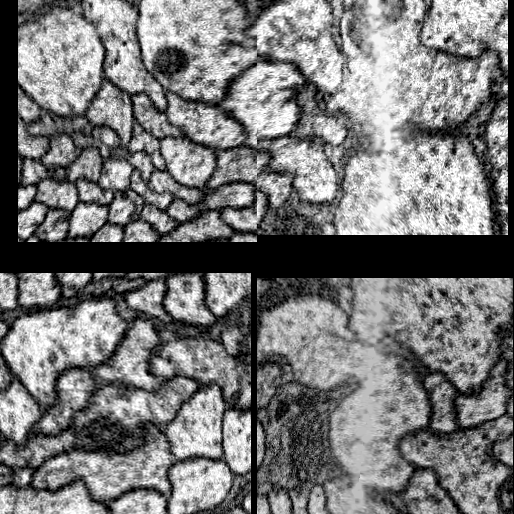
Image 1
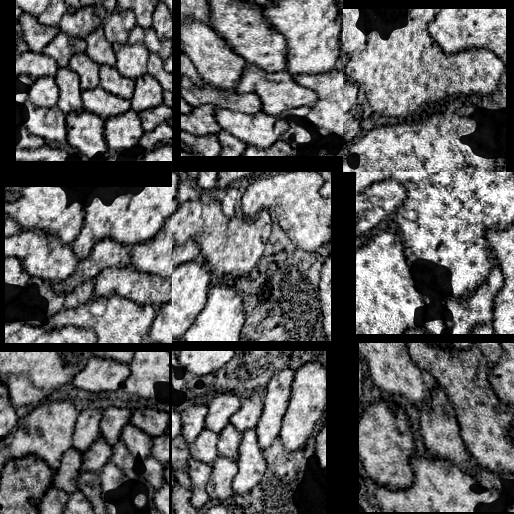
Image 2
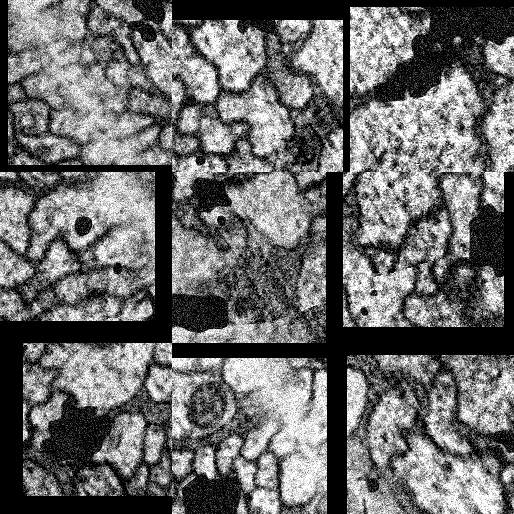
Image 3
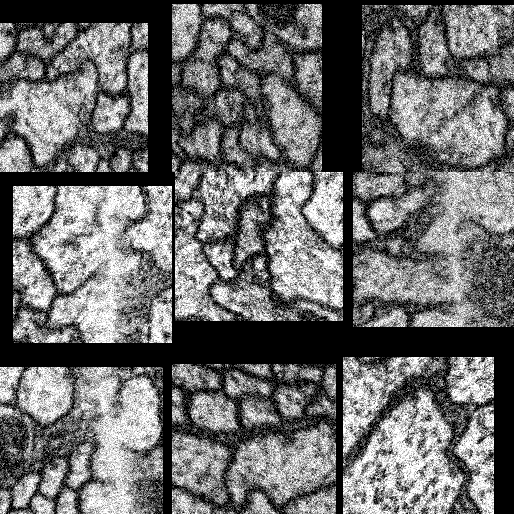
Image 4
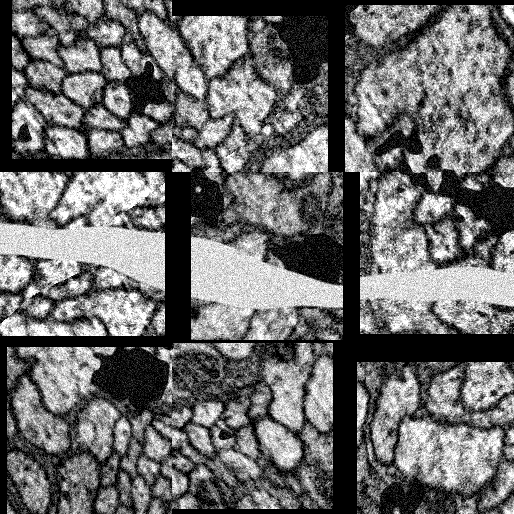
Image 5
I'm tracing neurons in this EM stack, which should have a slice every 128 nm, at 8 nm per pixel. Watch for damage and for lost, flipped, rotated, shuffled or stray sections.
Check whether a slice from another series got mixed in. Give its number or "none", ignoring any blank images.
none

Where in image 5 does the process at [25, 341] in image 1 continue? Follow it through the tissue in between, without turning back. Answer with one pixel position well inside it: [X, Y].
[119, 195]

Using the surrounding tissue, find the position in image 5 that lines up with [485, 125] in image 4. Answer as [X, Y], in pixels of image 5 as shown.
[477, 471]

